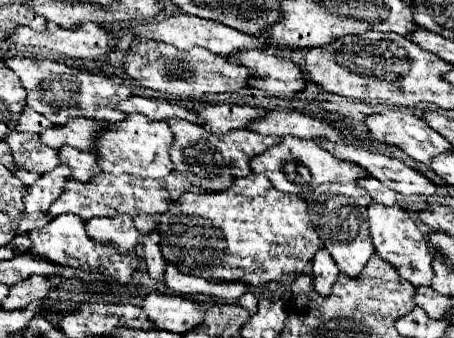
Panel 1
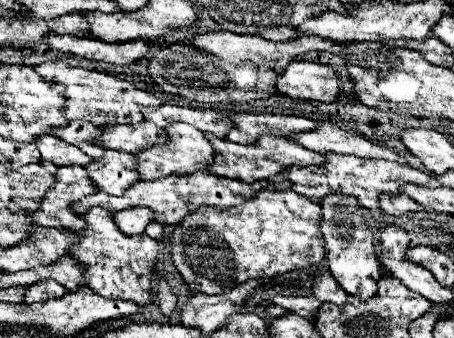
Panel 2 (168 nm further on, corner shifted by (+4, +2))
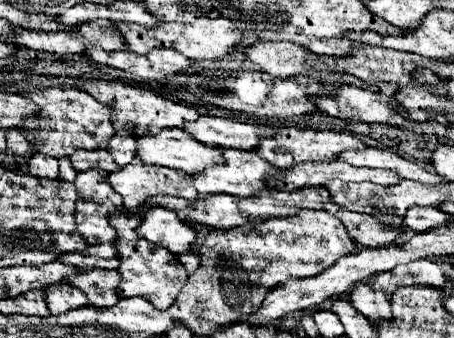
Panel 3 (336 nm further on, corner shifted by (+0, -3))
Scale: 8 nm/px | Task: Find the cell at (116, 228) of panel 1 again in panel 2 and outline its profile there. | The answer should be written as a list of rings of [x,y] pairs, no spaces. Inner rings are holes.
[[[128,208],[128,210],[120,210],[114,214],[114,220],[120,228],[122,234],[126,236],[134,236],[134,234],[142,234],[146,230],[146,226],[150,222],[154,222],[154,212],[146,210],[146,208]]]

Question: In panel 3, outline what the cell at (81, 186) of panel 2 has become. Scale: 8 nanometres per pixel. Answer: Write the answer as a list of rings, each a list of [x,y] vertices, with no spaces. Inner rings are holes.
[[[88,169],[88,171],[80,171],[76,175],[76,211],[74,211],[74,219],[76,219],[76,229],[82,235],[82,239],[90,245],[96,243],[106,243],[106,241],[114,241],[114,229],[108,225],[106,217],[118,213],[118,209],[122,207],[122,197],[110,187],[108,179],[106,179],[106,171],[102,169]]]

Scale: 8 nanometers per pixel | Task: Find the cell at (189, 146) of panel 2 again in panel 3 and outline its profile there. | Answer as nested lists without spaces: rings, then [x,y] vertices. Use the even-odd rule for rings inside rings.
[[[214,147],[214,149],[220,151],[220,155],[224,157],[224,163],[214,165],[214,169],[206,169],[206,171],[200,171],[194,175],[194,187],[196,187],[200,197],[210,195],[210,193],[250,197],[250,195],[256,195],[260,189],[266,187],[266,183],[264,183],[266,177],[282,175],[282,171],[278,167],[266,163],[254,151],[242,151],[242,149],[232,149],[232,147]]]

